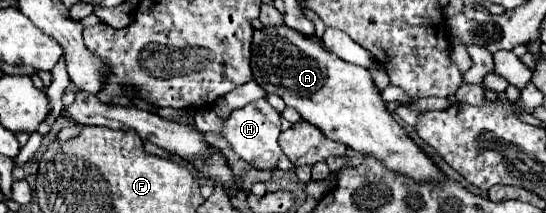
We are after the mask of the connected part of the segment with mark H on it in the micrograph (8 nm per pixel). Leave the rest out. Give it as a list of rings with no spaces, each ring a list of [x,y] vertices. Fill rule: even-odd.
[[[256,100],[246,104],[244,108],[236,108],[232,110],[232,114],[224,120],[220,116],[216,116],[212,110],[198,110],[194,114],[194,122],[196,128],[200,128],[202,132],[208,134],[216,134],[228,140],[230,148],[242,158],[246,160],[250,166],[258,168],[258,170],[274,170],[278,166],[278,158],[282,156],[282,150],[278,146],[278,136],[280,136],[280,112],[274,110],[266,100]]]

